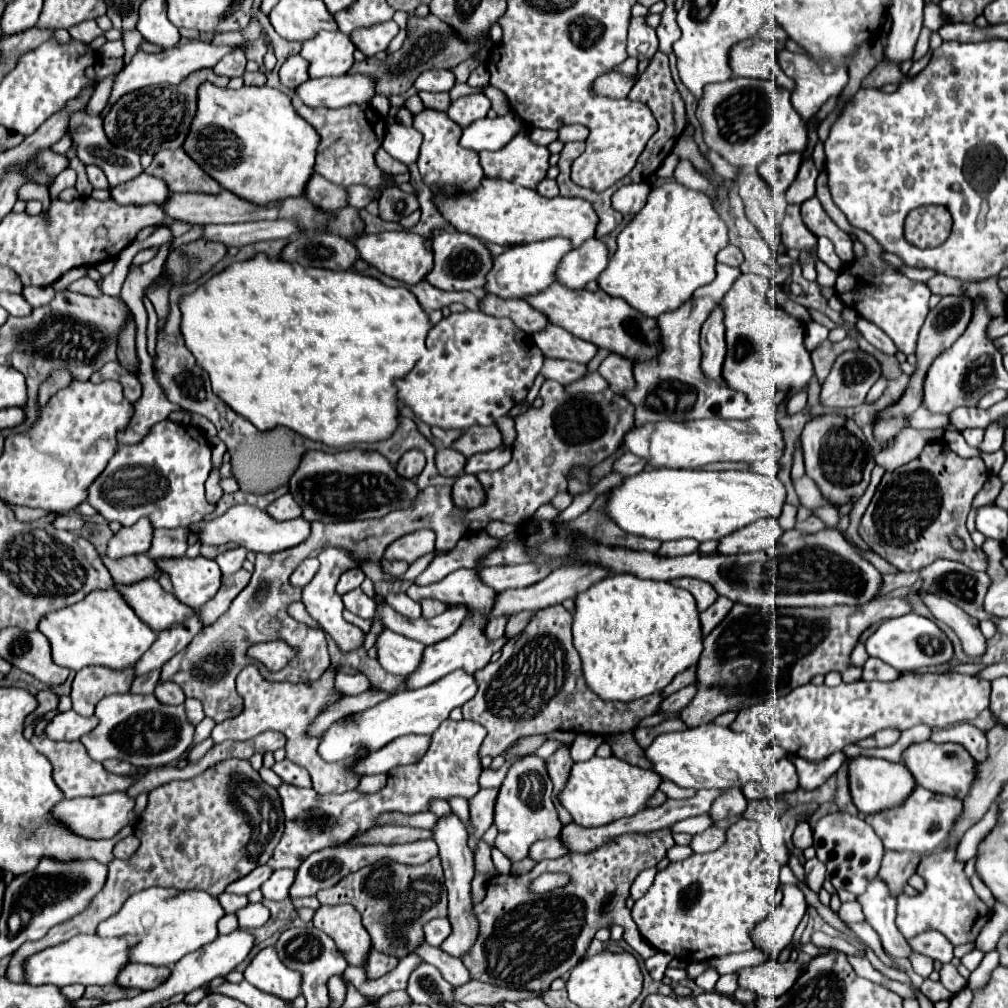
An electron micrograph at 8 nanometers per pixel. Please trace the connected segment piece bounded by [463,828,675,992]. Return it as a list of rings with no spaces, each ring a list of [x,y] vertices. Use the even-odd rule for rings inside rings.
[[[671,828],[649,833],[627,833],[613,838],[609,846],[589,854],[567,854],[557,860],[539,862],[531,872],[515,876],[495,876],[487,882],[485,898],[475,904],[481,934],[473,950],[463,958],[473,980],[495,986],[547,992],[555,978],[565,976],[585,956],[593,936],[601,928],[619,924],[625,928],[623,940],[643,958],[655,954],[653,946],[641,938],[625,900],[635,876],[655,866],[673,846]],[[543,872],[567,872],[571,884],[547,894],[531,894],[529,884]]]

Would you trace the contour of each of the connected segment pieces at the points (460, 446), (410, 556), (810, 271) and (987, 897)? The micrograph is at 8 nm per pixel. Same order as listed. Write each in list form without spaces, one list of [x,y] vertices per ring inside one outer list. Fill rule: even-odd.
[[[491,424],[491,426],[471,426],[471,428],[467,428],[465,434],[451,444],[451,448],[469,458],[473,454],[499,448],[501,444],[503,444],[501,432],[495,424]]]
[[[417,530],[413,534],[407,534],[407,536],[395,540],[385,550],[385,558],[387,560],[405,560],[411,564],[429,552],[435,552],[435,534],[431,530]]]
[[[801,252],[801,258],[799,258],[799,260],[805,262],[805,264],[803,264],[803,276],[805,276],[805,280],[815,282],[817,272],[815,272],[815,262],[813,262],[813,258],[811,258],[807,252]]]
[[[973,876],[973,880],[971,880],[971,884],[973,884],[973,890],[975,890],[975,894],[993,910],[993,906],[995,906],[995,898],[993,898],[993,894],[989,892],[989,888],[979,880],[979,878],[975,878]]]

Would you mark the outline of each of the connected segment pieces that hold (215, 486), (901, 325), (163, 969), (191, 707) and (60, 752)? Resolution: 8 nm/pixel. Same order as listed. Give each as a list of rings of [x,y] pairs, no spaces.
[[[219,468],[211,470],[209,480],[207,480],[207,500],[209,500],[211,504],[217,504],[219,498],[223,496],[223,488],[219,486],[219,480],[221,480],[221,476],[219,476]]]
[[[821,172],[817,178],[817,194],[819,202],[823,204],[825,212],[831,216],[831,220],[841,228],[847,230],[849,234],[857,236],[865,248],[867,248],[867,256],[861,260],[853,260],[851,264],[847,264],[847,268],[839,274],[837,284],[835,284],[835,294],[845,302],[847,308],[855,310],[859,316],[867,318],[869,322],[877,324],[897,346],[899,352],[903,352],[905,356],[915,352],[915,344],[917,344],[917,334],[921,330],[921,324],[925,322],[925,316],[929,312],[929,298],[931,292],[923,282],[913,282],[907,276],[903,276],[899,270],[895,270],[893,266],[889,266],[887,262],[881,260],[881,252],[883,248],[863,230],[851,228],[847,218],[841,214],[841,210],[835,206],[829,190],[827,190],[827,174]]]
[[[131,962],[119,974],[117,984],[127,986],[127,988],[153,990],[153,986],[161,986],[161,982],[165,982],[165,978],[169,978],[167,966],[149,966],[149,964]]]
[[[187,698],[185,700],[185,708],[187,708],[189,722],[191,722],[193,726],[197,726],[197,724],[199,724],[199,722],[205,718],[203,706],[199,700],[195,698]]]
[[[39,734],[39,736],[33,736],[33,738],[31,738],[31,744],[33,744],[43,756],[47,756],[47,760],[53,764],[55,784],[61,786],[61,792],[65,794],[65,798],[101,796],[101,794],[109,794],[109,792],[127,790],[127,788],[133,784],[133,782],[129,782],[129,778],[125,778],[125,776],[115,776],[115,774],[107,772],[101,762],[91,760],[89,754],[85,752],[85,746],[83,746],[81,742],[55,742],[55,740],[47,738],[47,734]]]

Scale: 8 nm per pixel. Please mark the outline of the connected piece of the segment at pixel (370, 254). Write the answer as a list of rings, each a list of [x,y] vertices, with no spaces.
[[[379,232],[379,234],[361,234],[353,240],[359,258],[365,260],[369,266],[375,266],[379,272],[383,272],[389,278],[401,280],[405,284],[417,284],[425,278],[425,274],[433,266],[433,254],[431,254],[431,242],[421,238],[413,232]]]

